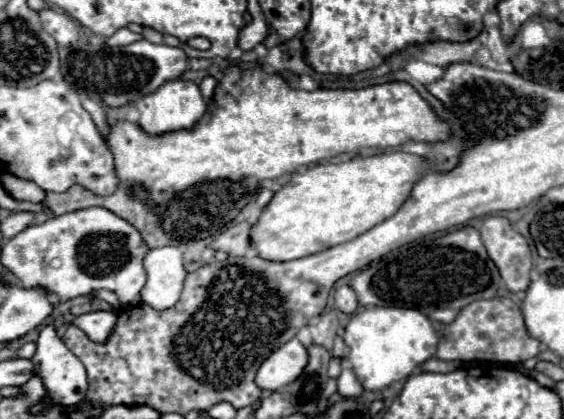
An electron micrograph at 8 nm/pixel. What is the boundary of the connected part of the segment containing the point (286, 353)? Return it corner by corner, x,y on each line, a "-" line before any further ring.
294,337
286,345
278,347
258,369
256,385
264,391
278,391
284,385
300,377
308,363
304,345

